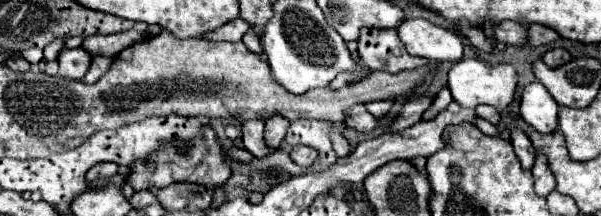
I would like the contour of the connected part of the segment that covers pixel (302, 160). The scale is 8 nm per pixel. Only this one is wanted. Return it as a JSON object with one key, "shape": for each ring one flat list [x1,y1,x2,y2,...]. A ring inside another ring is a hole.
{"shape":[[294,146,292,148,292,152,290,152,290,156,292,156,292,160,298,164,298,166,310,166,310,164,314,164,316,162,316,156,318,156,318,152,314,150,314,148,308,148,308,146]]}

